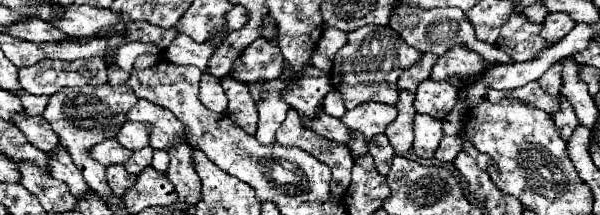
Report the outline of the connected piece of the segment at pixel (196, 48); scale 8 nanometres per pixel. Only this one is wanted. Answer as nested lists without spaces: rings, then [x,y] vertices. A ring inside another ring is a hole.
[[[219,28],[207,42],[199,44],[185,34],[179,33],[167,48],[167,58],[175,64],[193,64],[205,72],[205,66],[209,58],[215,54],[215,50],[227,40],[229,32]]]

